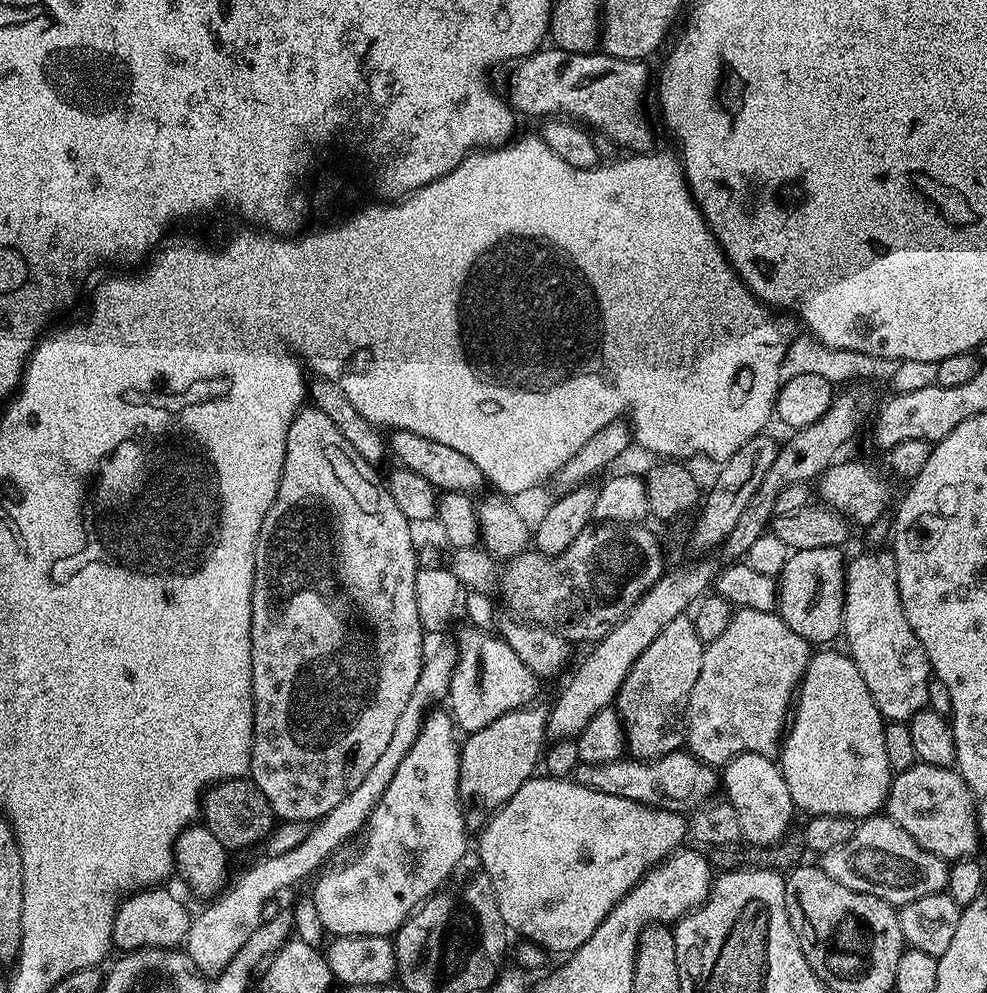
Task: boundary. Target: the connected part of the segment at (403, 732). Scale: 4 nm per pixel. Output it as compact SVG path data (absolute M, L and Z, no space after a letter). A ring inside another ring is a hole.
M455 647L440 648L437 652L429 651L425 655L424 665L418 674L418 686L414 686L414 694L410 694L410 702L406 702L406 710L402 710L402 718L398 718L398 723L394 725L390 746L386 746L386 751L378 757L378 762L370 766L366 778L358 782L358 786L354 786L354 790L350 790L350 794L346 794L346 798L342 798L342 802L338 802L338 806L334 806L330 814L326 814L321 820L311 825L306 838L294 850L289 850L278 857L263 855L237 880L235 877L224 891L209 903L213 903L209 908L204 908L191 917L186 951L188 957L194 962L197 972L219 974L223 971L245 945L250 934L258 930L261 921L264 920L264 908L267 904L273 903L279 892L302 883L327 860L331 852L336 851L356 831L359 833L367 825L374 806L378 806L386 786L390 786L390 778L394 778L394 770L398 770L398 766L402 766L402 758L410 754L410 746L414 746L424 725L425 716L435 705L432 703L442 699L443 696L445 699L449 695L457 655Z

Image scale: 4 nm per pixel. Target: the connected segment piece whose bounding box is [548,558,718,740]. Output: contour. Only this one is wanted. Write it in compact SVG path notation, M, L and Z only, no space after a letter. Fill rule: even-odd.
M712 558L697 559L700 560L697 564L680 568L677 572L665 571L660 580L654 582L652 589L628 611L626 618L622 618L622 622L615 624L602 639L591 645L592 653L581 662L560 697L550 706L548 735L552 740L571 740L579 736L594 714L615 701L616 692L642 650L646 650L646 646L650 646L650 642L654 642L654 638L658 638L660 631L670 626L674 618L685 615L713 587L718 565L708 559Z

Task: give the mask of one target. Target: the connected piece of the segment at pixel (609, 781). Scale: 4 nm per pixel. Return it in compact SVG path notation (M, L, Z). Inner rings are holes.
M677 750L659 756L656 760L638 760L635 758L619 759L620 768L600 768L600 784L604 784L604 792L606 794L614 794L622 798L630 798L639 804L659 805L661 801L667 802L672 806L680 806L676 804L692 804L691 806L700 806L705 802L713 799L712 791L718 788L718 772L713 765L706 764L704 761L693 756L687 750Z

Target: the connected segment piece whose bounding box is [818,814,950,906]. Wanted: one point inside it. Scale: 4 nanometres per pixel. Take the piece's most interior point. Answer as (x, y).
(881, 859)

